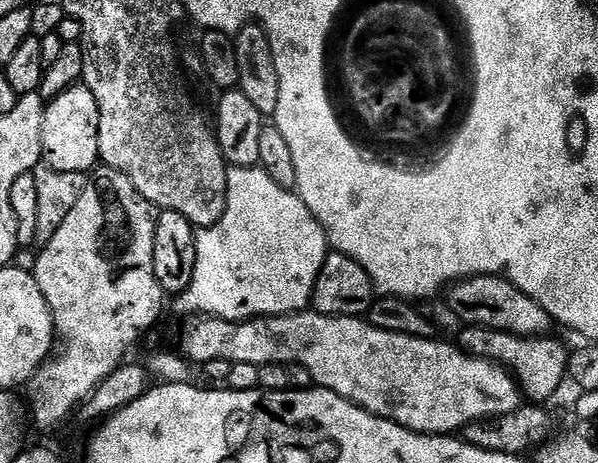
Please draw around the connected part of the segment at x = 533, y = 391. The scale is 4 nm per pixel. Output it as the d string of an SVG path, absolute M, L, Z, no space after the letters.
M467 326L457 339L458 347L462 348L469 356L477 356L480 360L489 360L507 369L519 384L519 391L528 401L540 406L546 405L546 400L551 400L559 392L563 380L568 379L567 357L569 348L559 340L554 340L554 335L545 336L515 336L511 332L502 332L492 328Z

